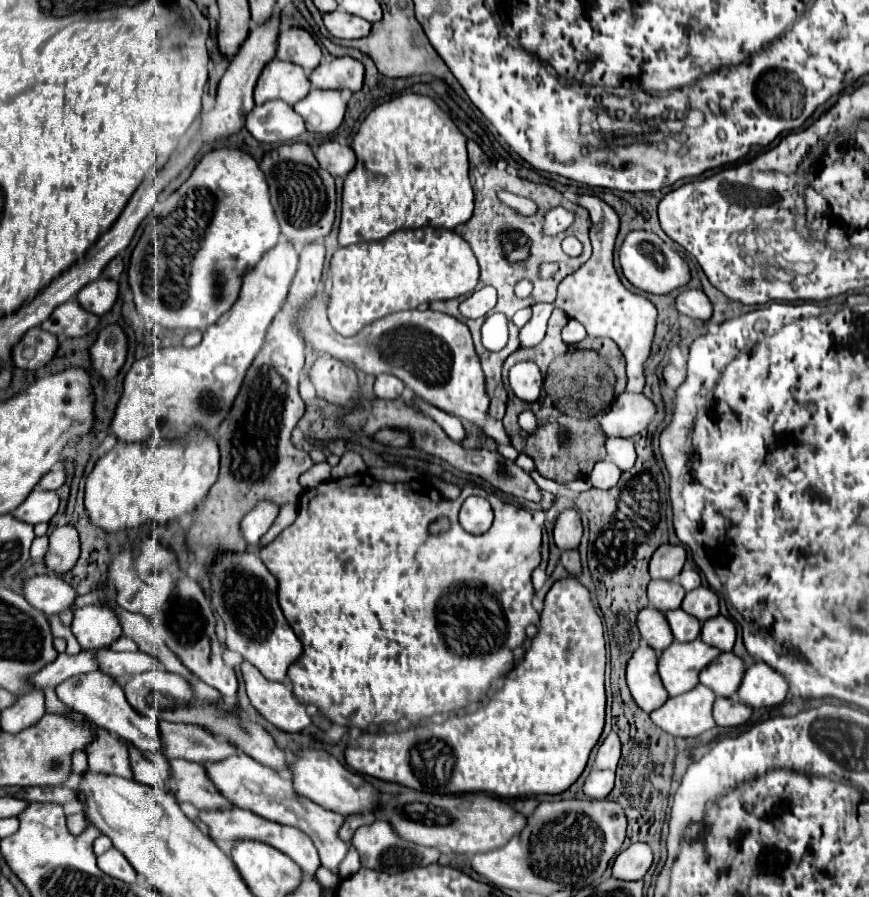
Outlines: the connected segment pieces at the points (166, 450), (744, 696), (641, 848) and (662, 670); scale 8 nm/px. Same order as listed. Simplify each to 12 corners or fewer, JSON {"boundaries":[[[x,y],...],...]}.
{"boundaries":[[[116,443],[86,479],[92,525],[168,525],[204,501],[218,443]],[[758,661],[744,671],[736,697],[744,705],[780,705],[786,679]],[[632,843],[612,865],[612,875],[638,881],[652,865],[652,849]],[[674,641],[658,659],[670,697],[698,683],[698,673],[720,651]]]}

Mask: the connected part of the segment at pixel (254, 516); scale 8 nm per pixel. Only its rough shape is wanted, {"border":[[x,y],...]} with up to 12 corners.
{"border":[[258,503],[242,519],[242,535],[256,545],[272,527],[278,507]]}

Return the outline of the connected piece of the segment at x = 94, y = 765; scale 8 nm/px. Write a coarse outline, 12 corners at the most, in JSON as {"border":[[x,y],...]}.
{"border":[[96,725],[98,739],[86,747],[94,773],[132,779],[126,747]]}

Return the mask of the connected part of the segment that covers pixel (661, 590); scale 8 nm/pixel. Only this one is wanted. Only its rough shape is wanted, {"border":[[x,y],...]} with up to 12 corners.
{"border":[[650,581],[648,601],[662,613],[678,609],[686,591],[676,581]]}

